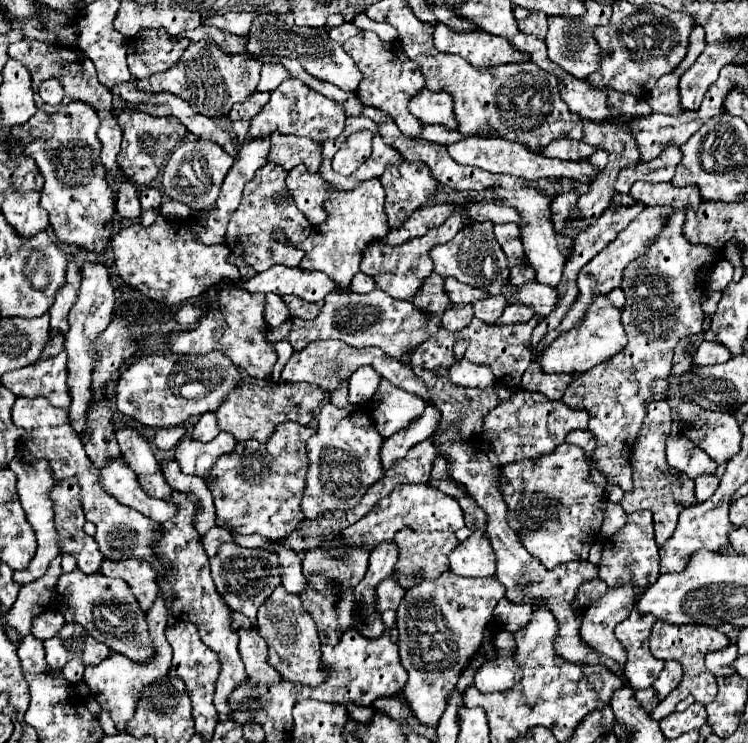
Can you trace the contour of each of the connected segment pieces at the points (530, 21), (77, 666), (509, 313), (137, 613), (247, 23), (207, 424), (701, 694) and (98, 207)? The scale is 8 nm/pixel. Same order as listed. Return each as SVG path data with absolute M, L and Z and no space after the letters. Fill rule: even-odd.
M531 12L531 16L527 20L521 20L519 30L525 34L533 34L539 40L545 40L547 36L547 16L541 12Z
M73 658L61 672L63 672L63 676L67 678L67 682L77 684L77 682L83 680L83 670L85 670L83 660L81 660L81 658Z
M511 298L511 302L507 304L503 316L499 318L499 324L519 324L519 322L529 322L533 318L533 310L521 302L517 302L517 298Z
M81 570L63 574L57 582L57 610L63 614L65 622L81 624L97 642L107 644L113 652L123 654L133 662L149 662L155 654L149 638L147 616L125 580L105 578L99 572L87 576Z
M233 12L233 14L209 18L207 24L223 28L223 30L229 30L229 32L233 32L237 36L247 36L249 30L251 30L251 24L255 20L255 16L257 14L253 14L253 12Z
M209 412L209 414L203 414L203 416L199 418L199 422L193 426L191 438L193 438L193 440L199 440L199 442L211 442L217 434L219 434L219 430L217 430L215 414Z
M657 620L655 626L653 626L653 634L649 638L649 644L651 644L651 654L655 658L677 660L683 666L681 688L673 690L673 694L669 694L669 698L665 698L665 702L659 702L657 710L653 710L649 714L655 722L659 722L665 716L669 716L673 712L675 704L685 700L687 696L693 696L695 702L699 702L703 706L707 706L707 704L711 704L715 700L715 696L717 696L717 682L715 682L715 676L705 668L705 654L729 646L729 638L723 632L719 632L717 628L711 628L711 626L697 626L697 624L677 626L677 624L669 624L669 622Z
M83 102L69 104L63 112L37 112L25 126L11 128L11 134L23 142L43 178L41 208L49 212L51 228L61 244L79 246L93 254L103 254L113 234L113 192L101 166L101 142L97 142L99 118L91 106Z

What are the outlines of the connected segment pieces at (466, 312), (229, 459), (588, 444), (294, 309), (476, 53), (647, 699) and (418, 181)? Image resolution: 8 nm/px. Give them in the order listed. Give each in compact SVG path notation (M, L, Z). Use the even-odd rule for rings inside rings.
M465 304L465 306L449 306L443 316L441 316L441 322L447 330L461 330L465 328L469 322L473 320L473 306L471 304Z
M283 422L265 446L259 442L247 442L247 446L237 444L235 452L221 456L213 468L213 482L207 484L215 498L217 526L241 530L241 534L257 532L271 540L283 540L297 530L305 520L305 514L301 512L309 468L305 446L313 434L315 430L311 426Z
M579 430L579 432L569 434L567 442L569 442L569 444L575 444L575 446L581 446L589 458L591 458L593 446L597 446L597 440L593 438L593 432L589 432L589 430Z
M289 296L289 298L283 298L283 302L287 304L289 312L293 316L299 316L303 320L313 320L317 318L317 314L321 312L321 306L323 302L307 302L303 298L297 298L297 296Z
M437 24L433 32L433 42L439 52L459 54L473 68L491 68L511 62L527 62L529 56L513 50L507 40L491 36L483 30L457 32L449 26Z
M653 688L635 692L635 698L637 698L637 702L641 702L641 706L643 706L647 712L651 712L651 710L657 706L657 698L653 698Z
M423 162L387 166L379 178L385 188L385 214L389 228L401 228L403 222L425 202L437 198L437 180Z

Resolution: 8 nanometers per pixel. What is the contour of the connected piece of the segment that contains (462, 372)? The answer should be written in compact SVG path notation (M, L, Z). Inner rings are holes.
M469 360L455 362L449 370L449 380L459 386L469 386L469 388L485 388L493 386L493 374L487 366L475 366Z

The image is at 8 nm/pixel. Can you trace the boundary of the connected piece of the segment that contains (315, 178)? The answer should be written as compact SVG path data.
M295 166L289 172L287 186L289 186L289 194L293 194L297 208L305 214L305 218L313 226L327 220L327 212L323 204L329 200L331 184L327 184L319 172L311 174L307 172L305 166Z

